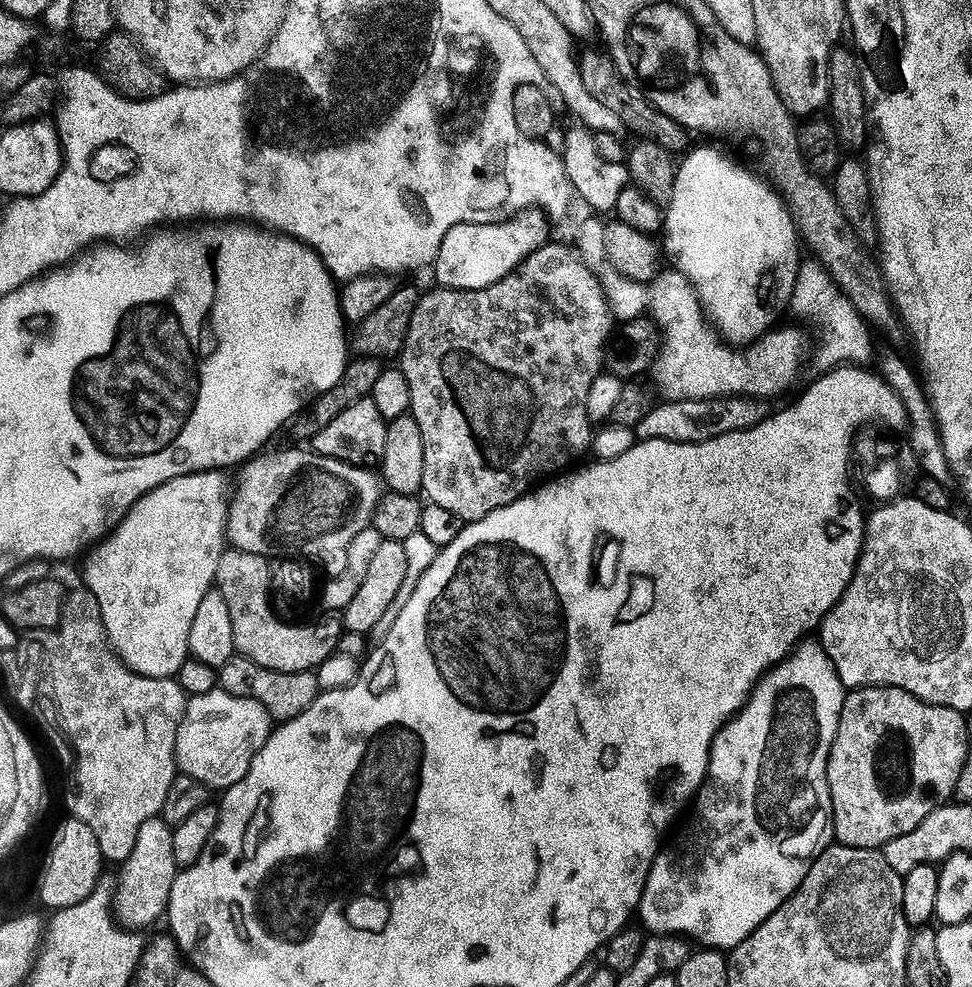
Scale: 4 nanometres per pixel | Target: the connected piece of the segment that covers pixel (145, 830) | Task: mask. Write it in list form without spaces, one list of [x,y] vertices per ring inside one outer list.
[[[160,816],[146,818],[142,826],[138,826],[138,838],[134,838],[134,848],[119,865],[120,880],[115,881],[112,906],[114,915],[129,930],[144,930],[147,924],[165,915],[170,886],[174,886],[174,878],[178,865],[174,858],[173,825],[168,824]]]

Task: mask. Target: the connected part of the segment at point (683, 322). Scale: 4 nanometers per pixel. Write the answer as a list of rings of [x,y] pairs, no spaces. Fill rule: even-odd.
[[[665,267],[652,279],[651,284],[647,285],[647,289],[647,311],[660,328],[662,337],[660,352],[651,366],[650,377],[652,376],[657,390],[661,392],[659,395],[663,399],[715,400],[721,396],[742,395],[769,398],[768,396],[780,396],[795,386],[796,379],[800,376],[800,367],[806,364],[806,357],[810,352],[810,340],[808,344],[802,329],[776,326],[771,332],[766,332],[757,340],[752,341],[750,346],[737,350],[733,345],[725,342],[720,333],[706,319],[696,288],[686,276],[681,274],[679,268]]]

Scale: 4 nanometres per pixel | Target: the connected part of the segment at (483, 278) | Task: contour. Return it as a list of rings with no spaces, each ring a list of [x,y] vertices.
[[[525,210],[496,224],[459,224],[442,238],[434,261],[435,283],[441,288],[485,288],[510,274],[532,252],[549,243],[545,213]]]

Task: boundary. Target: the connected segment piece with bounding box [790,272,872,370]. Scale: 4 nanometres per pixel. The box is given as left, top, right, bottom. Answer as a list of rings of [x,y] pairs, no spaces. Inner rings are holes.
[[[800,272],[794,278],[790,312],[816,324],[817,330],[820,331],[820,341],[817,344],[815,341],[814,351],[810,356],[810,364],[820,368],[816,370],[867,365],[867,360],[872,356],[872,340],[868,337],[869,325],[856,313],[856,307],[847,300],[843,292],[836,288],[810,290],[810,282],[804,275],[805,273]]]

